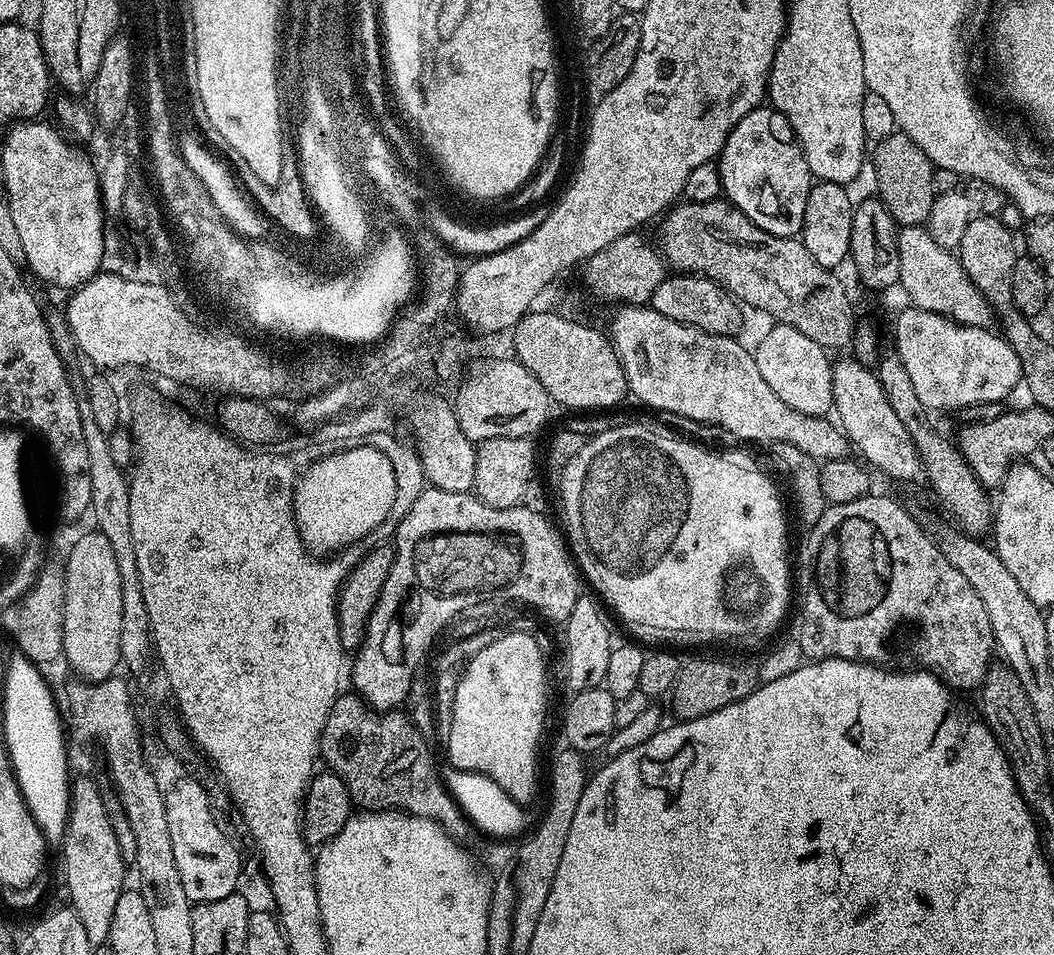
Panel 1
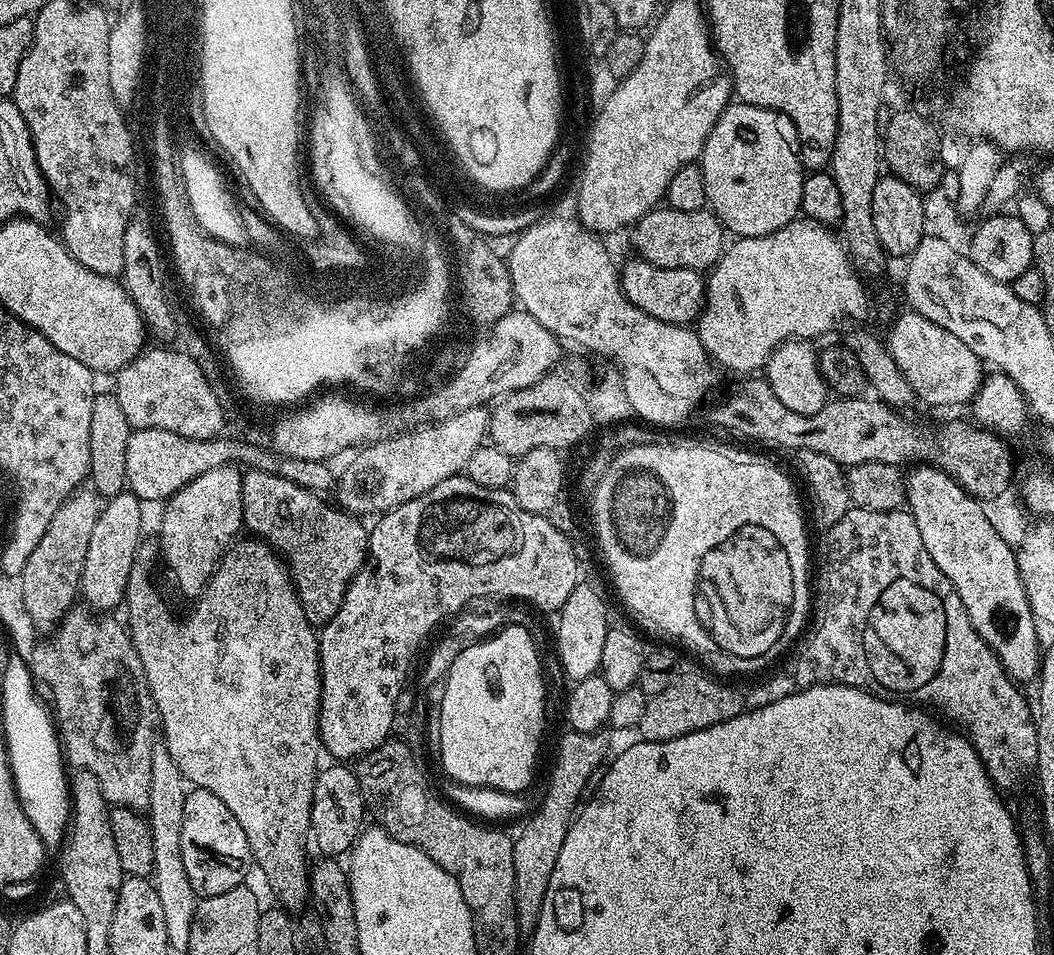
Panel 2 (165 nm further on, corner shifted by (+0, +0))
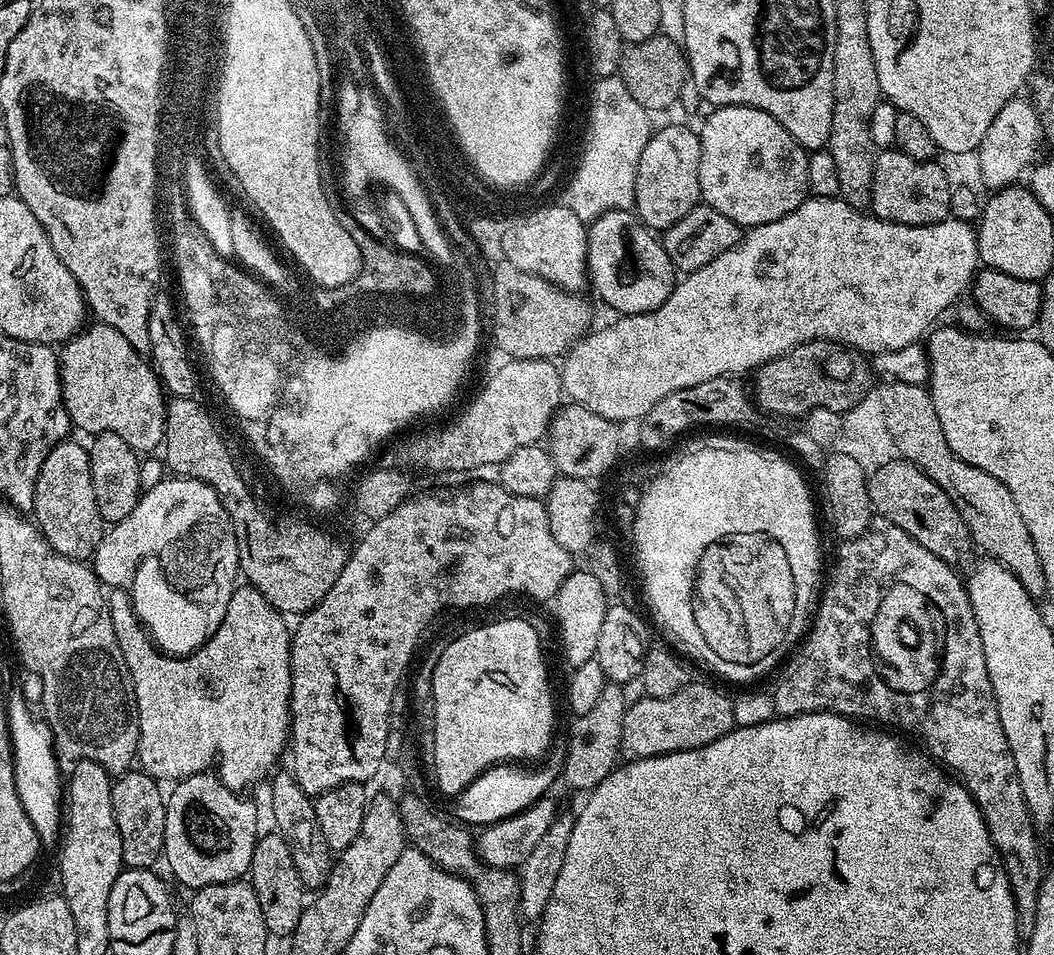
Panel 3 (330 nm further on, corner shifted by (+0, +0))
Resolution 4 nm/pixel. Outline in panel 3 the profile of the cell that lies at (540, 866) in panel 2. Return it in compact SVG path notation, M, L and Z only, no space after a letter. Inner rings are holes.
M608 682L594 707L573 719L572 729L568 732L568 749L564 752L564 772L562 768L562 780L570 787L584 788L583 790L597 788L617 767L622 756L622 722L628 706L626 698L622 698L620 685Z

